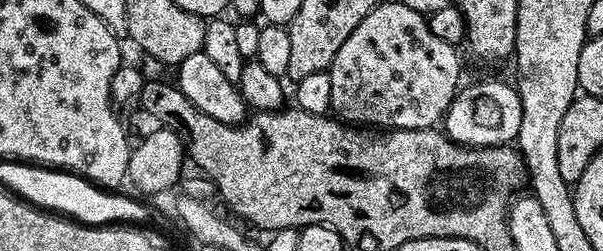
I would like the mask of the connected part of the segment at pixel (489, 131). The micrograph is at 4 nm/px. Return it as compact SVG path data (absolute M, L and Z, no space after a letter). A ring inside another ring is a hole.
M483 80L480 84L471 84L455 93L455 100L447 108L447 115L441 121L442 131L449 139L458 144L473 148L498 148L518 141L521 130L521 98L514 83L506 84L503 80Z

